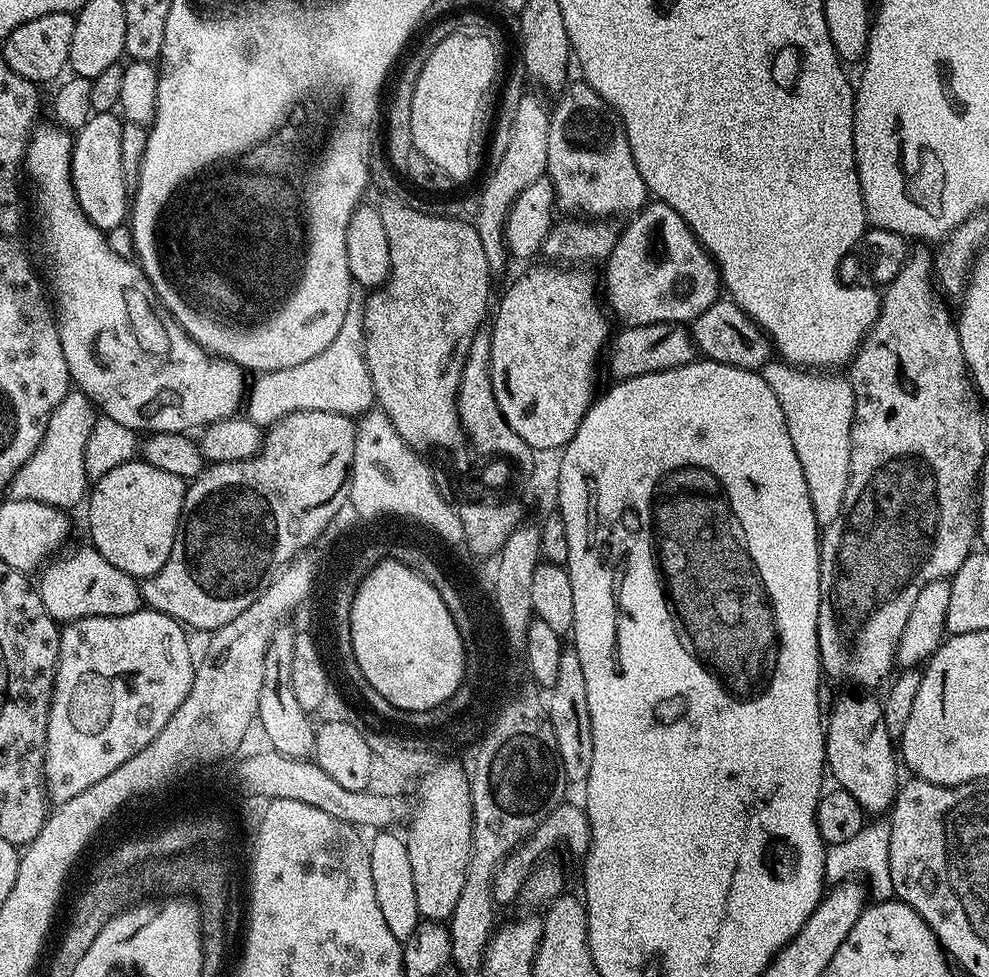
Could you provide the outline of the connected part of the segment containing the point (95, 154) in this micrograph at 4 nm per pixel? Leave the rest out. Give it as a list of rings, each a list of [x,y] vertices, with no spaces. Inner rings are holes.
[[[97,112],[72,141],[72,185],[76,201],[95,228],[112,229],[130,216],[130,186],[122,170],[122,120],[116,112]]]

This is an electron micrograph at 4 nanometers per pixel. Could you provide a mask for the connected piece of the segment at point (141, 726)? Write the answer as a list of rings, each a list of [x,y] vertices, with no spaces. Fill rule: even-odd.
[[[141,610],[134,614],[122,614],[121,616],[91,616],[65,623],[60,628],[56,677],[52,683],[52,701],[50,702],[50,714],[46,726],[46,746],[44,747],[44,782],[49,797],[57,805],[74,798],[74,794],[82,794],[82,790],[94,786],[94,782],[102,782],[102,778],[106,778],[106,774],[111,774],[114,770],[118,770],[118,766],[122,766],[122,762],[134,758],[134,754],[138,754],[138,750],[146,747],[159,734],[162,726],[166,726],[166,722],[170,722],[170,714],[174,714],[174,710],[178,710],[178,706],[182,706],[186,694],[190,694],[190,686],[196,673],[196,664],[194,656],[192,660],[192,648],[188,645],[187,634],[189,635],[185,625],[178,623],[173,616],[151,610]]]

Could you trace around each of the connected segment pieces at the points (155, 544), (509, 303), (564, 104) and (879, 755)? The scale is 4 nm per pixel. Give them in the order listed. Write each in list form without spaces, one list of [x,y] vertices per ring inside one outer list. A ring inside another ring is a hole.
[[[137,458],[110,470],[95,481],[96,493],[89,495],[88,532],[92,535],[91,547],[126,574],[147,578],[158,574],[170,558],[180,515],[184,509],[186,481],[170,470],[158,470],[142,458]]]
[[[544,266],[548,268],[532,268],[521,280],[516,280],[504,292],[504,297],[500,300],[500,305],[495,305],[494,315],[490,320],[490,331],[492,341],[490,342],[490,370],[492,371],[492,385],[494,386],[494,398],[498,402],[498,410],[502,410],[502,418],[510,422],[510,430],[526,442],[537,453],[548,452],[551,448],[563,450],[564,447],[574,438],[582,418],[588,412],[588,407],[592,405],[594,397],[597,395],[596,389],[596,359],[601,359],[606,345],[610,339],[608,332],[608,320],[605,309],[596,301],[598,296],[598,284],[592,281],[592,276],[588,270],[569,270],[564,266]]]
[[[583,82],[569,83],[555,100],[548,117],[546,175],[556,191],[557,209],[584,218],[628,218],[639,212],[649,203],[650,193],[638,166],[634,166],[634,154],[630,154],[630,142],[619,116]]]
[[[844,696],[826,716],[824,758],[827,771],[864,807],[865,813],[884,814],[896,800],[898,752],[888,735],[881,701],[872,696]],[[876,812],[876,813],[872,813]]]

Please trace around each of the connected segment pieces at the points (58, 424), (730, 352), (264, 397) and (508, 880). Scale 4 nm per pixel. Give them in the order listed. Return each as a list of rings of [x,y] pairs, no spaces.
[[[70,390],[51,412],[38,450],[16,472],[9,485],[11,497],[40,501],[61,510],[72,510],[79,501],[81,503],[88,492],[86,486],[90,484],[85,474],[85,448],[97,415],[96,405],[84,392]]]
[[[718,298],[709,308],[702,310],[702,314],[691,321],[690,335],[697,353],[705,360],[760,370],[774,356],[772,341],[731,298]]]
[[[353,294],[346,306],[342,330],[334,334],[334,342],[330,342],[326,350],[314,354],[314,358],[306,362],[298,362],[298,366],[260,372],[253,384],[251,381],[246,392],[246,415],[249,420],[261,426],[271,426],[282,417],[302,410],[326,410],[359,418],[376,404],[370,370],[364,357],[364,302],[363,295]]]
[[[562,802],[550,813],[542,823],[531,832],[519,846],[513,850],[498,866],[498,870],[492,879],[492,900],[498,906],[504,904],[515,905],[517,903],[523,883],[529,872],[545,857],[549,855],[559,844],[565,844],[576,858],[583,857],[592,841],[592,831],[588,825],[588,816],[584,813],[579,803],[568,804]]]

